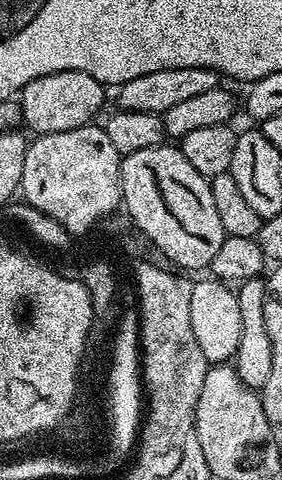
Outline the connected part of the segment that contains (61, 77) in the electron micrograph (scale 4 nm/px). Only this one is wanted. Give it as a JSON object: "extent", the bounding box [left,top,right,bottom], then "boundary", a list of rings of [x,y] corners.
{"extent":[17,70,105,135],"boundary":[[[66,70],[41,76],[19,91],[17,101],[22,125],[32,130],[32,135],[52,134],[53,132],[73,132],[73,128],[90,126],[96,121],[99,109],[103,106],[105,88],[89,72]]]}

